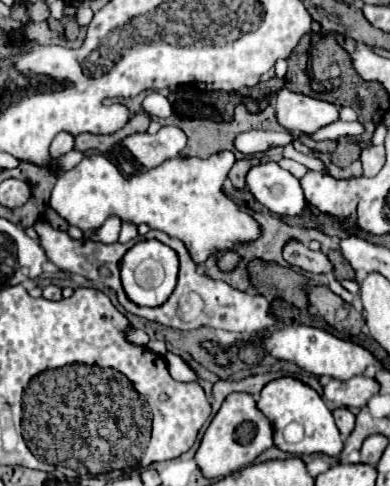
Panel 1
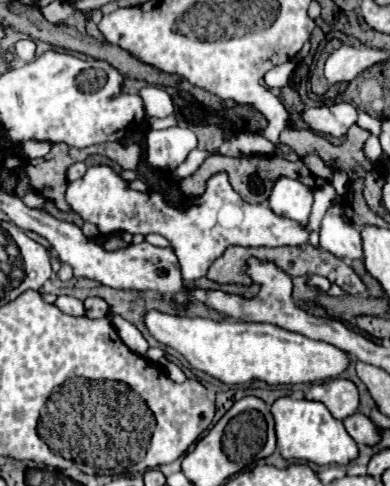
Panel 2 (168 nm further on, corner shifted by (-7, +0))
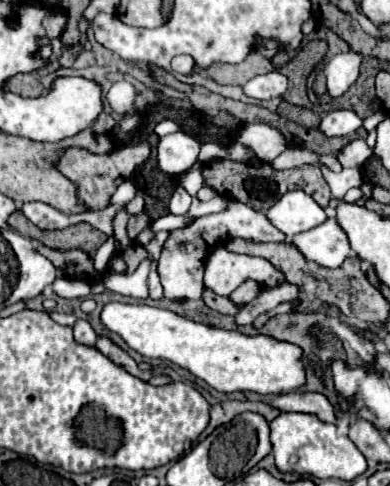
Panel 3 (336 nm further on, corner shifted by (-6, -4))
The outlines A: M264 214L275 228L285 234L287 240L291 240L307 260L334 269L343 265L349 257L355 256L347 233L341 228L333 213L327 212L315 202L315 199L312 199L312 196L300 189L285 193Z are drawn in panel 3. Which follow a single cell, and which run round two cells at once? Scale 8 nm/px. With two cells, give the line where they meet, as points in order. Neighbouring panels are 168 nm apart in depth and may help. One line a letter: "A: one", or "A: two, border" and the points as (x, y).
A: two, border (329, 213), (321, 223), (311, 229), (300, 231), (291, 240)

